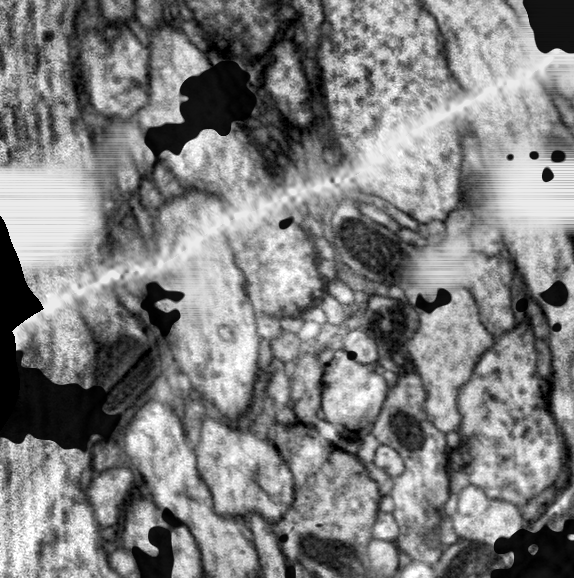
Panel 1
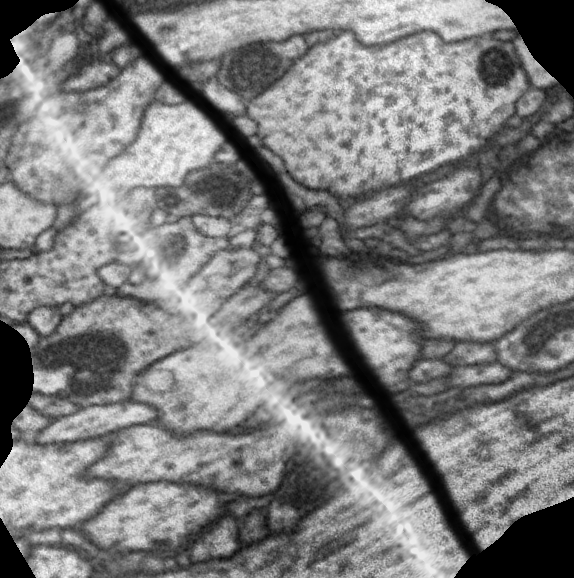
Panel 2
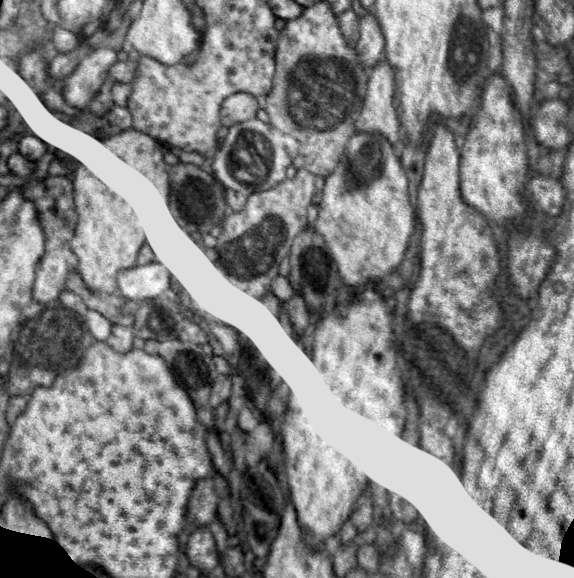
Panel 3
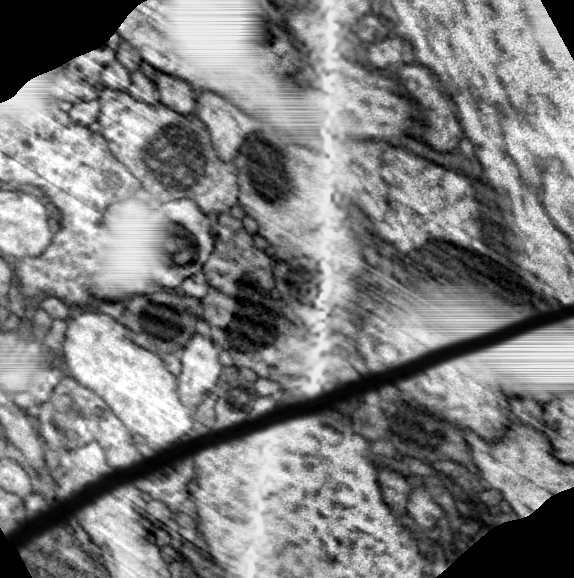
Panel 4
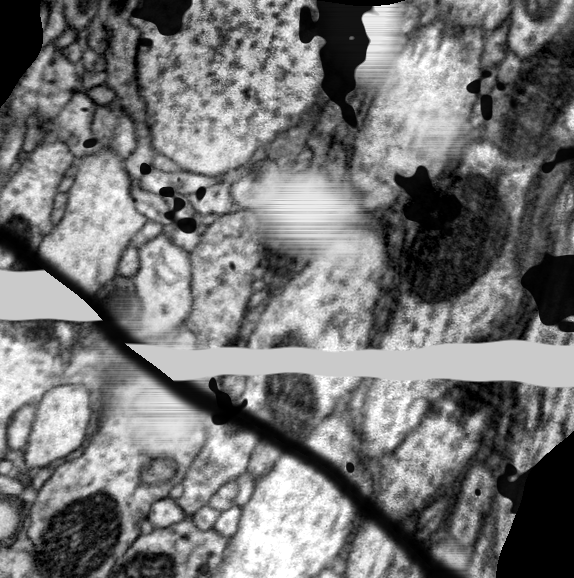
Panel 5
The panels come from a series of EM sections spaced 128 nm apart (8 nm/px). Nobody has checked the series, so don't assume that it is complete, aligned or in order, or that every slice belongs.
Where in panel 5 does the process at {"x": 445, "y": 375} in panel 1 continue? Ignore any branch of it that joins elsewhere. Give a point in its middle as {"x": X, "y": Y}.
{"x": 100, "y": 221}

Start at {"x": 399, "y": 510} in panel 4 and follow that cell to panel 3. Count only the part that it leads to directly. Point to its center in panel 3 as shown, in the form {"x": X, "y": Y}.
{"x": 205, "y": 500}

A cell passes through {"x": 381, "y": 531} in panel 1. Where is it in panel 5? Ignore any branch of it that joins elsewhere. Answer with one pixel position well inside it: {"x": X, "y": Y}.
{"x": 166, "y": 512}

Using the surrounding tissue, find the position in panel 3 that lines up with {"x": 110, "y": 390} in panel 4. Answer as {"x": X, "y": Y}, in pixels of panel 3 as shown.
{"x": 84, "y": 221}

